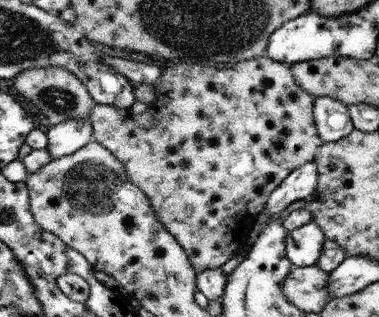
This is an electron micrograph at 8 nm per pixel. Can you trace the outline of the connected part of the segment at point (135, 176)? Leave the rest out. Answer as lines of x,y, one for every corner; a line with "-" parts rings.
267,56
253,58
251,60
243,60
237,62
235,66
214,68
211,66
201,66
196,63
172,64
171,66
164,66
159,70
159,80
155,84
155,108
153,108
153,130
151,126
145,128
145,122
139,124
139,118
119,118
119,110
115,106
105,106
102,104
95,104
89,114
89,120
92,124
92,138
102,144
109,152
115,155
125,167
129,180
137,188
140,188
144,194
149,198
155,214
161,222
162,226
170,232
177,242
183,247
187,253
187,258
191,261
196,274
207,270
207,268
221,268
227,260
231,260
235,255
241,251
245,242
244,236
251,230
248,225
248,218
256,219
261,213
265,213
265,204
271,196
271,192
275,190
289,176
296,168
301,168
305,163
314,160
317,154
317,149
323,144
323,140
317,134
314,122
314,97
307,94
299,84
295,82
292,69
289,65
275,62

